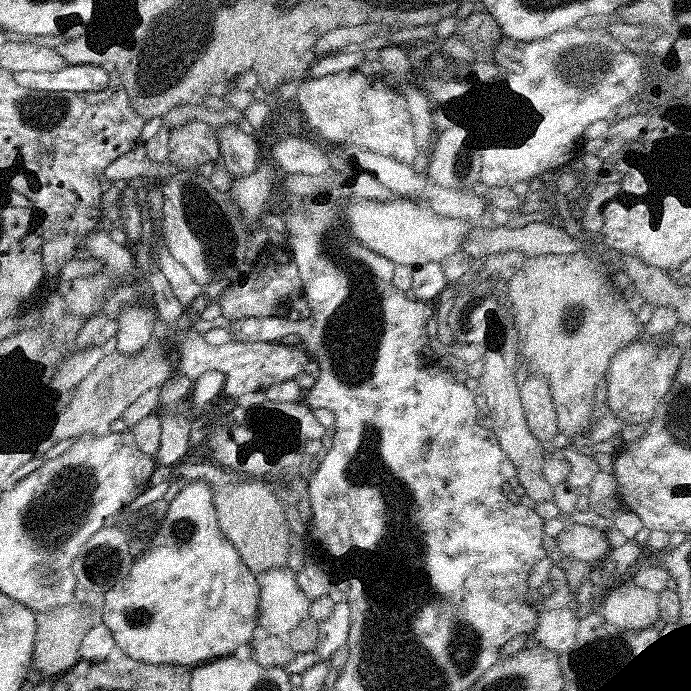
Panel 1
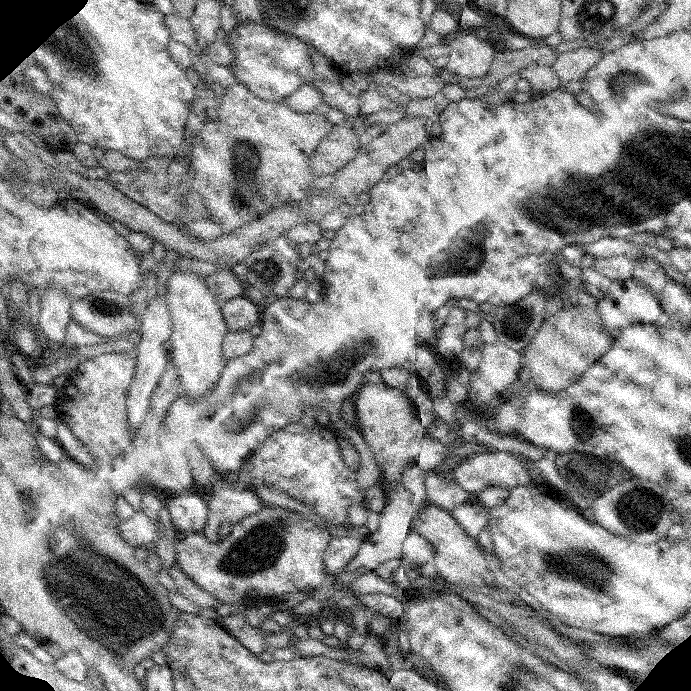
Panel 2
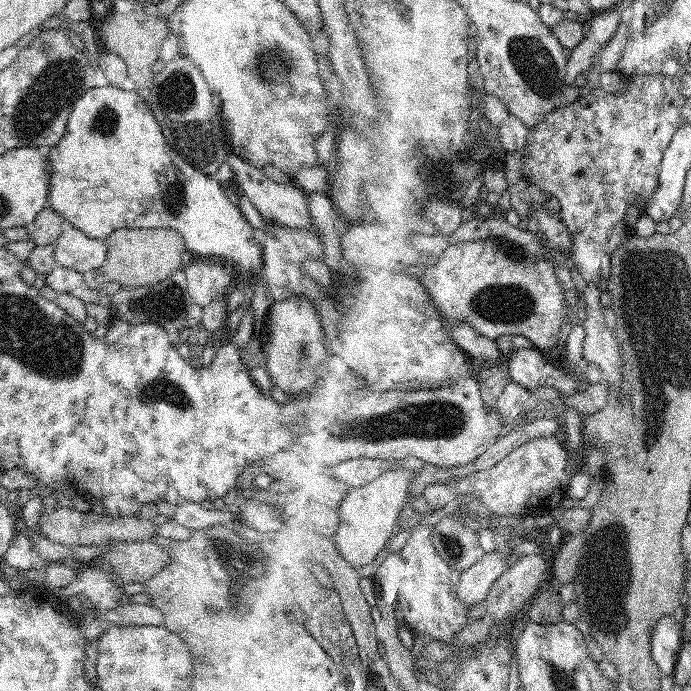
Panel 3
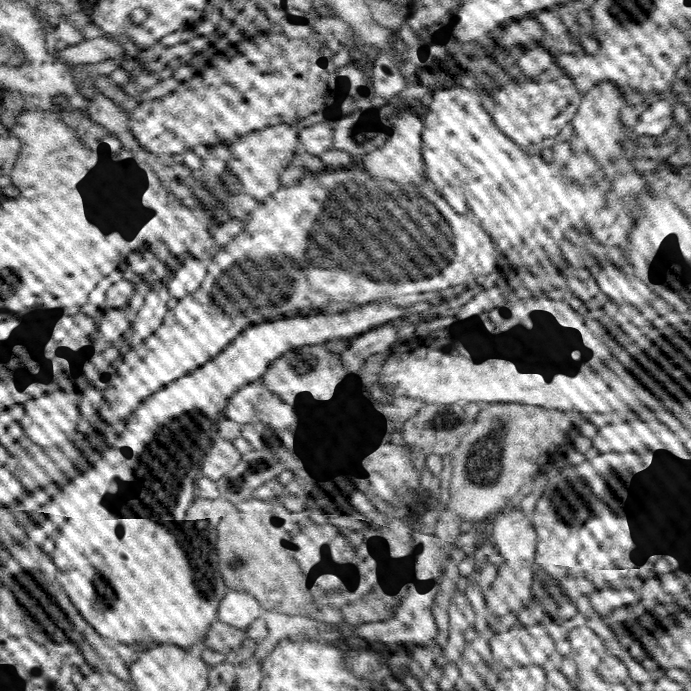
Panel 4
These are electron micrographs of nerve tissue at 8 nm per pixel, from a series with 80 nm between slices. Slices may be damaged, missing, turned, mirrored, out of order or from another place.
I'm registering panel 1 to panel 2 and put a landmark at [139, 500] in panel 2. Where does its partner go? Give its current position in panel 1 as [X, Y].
[252, 101]

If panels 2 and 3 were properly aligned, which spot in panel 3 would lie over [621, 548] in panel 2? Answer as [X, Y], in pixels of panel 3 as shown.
[208, 68]

